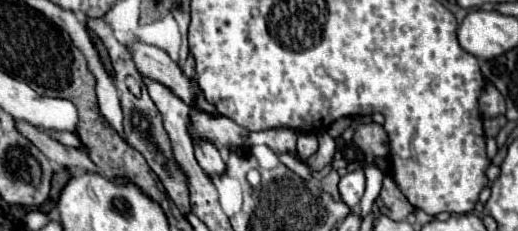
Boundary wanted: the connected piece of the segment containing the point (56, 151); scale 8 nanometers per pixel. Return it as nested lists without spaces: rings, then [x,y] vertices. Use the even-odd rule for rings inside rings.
[[[16,121],[16,127],[18,127],[18,131],[22,135],[26,135],[26,139],[30,139],[56,165],[80,167],[82,171],[96,171],[94,163],[88,159],[88,155],[84,151],[80,151],[76,147],[66,147],[66,145],[54,141],[52,137],[48,137],[38,127],[34,127],[34,125],[26,123],[26,121]]]

